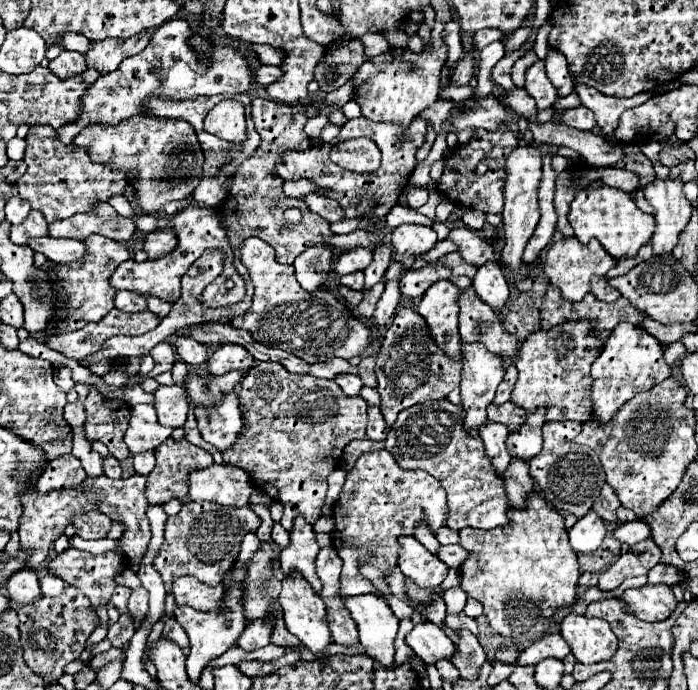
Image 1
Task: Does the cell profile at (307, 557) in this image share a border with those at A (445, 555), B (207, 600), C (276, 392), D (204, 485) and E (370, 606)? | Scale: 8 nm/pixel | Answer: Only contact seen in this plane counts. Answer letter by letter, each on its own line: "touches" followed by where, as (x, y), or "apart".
A: apart
B: apart
C: touches (303, 517)
D: apart
E: apart

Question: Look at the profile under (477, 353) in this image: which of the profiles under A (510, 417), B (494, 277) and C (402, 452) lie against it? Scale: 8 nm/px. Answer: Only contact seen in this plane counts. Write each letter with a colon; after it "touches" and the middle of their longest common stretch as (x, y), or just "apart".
A: touches (486, 410)
B: apart
C: touches (462, 421)

